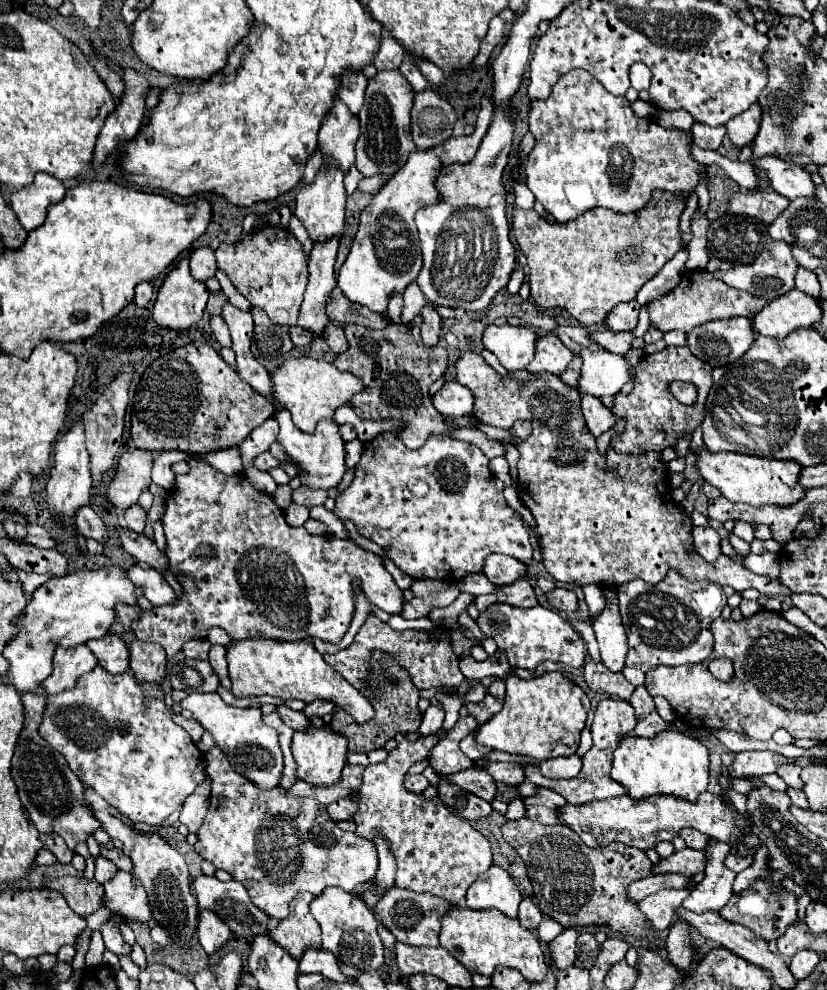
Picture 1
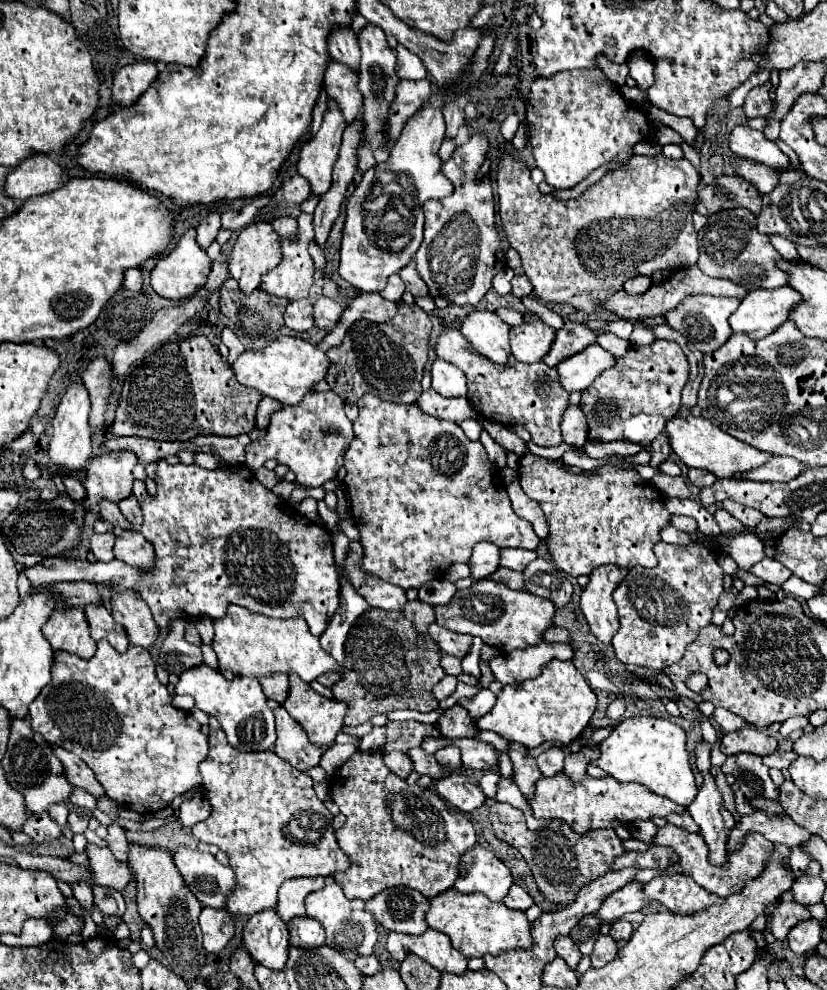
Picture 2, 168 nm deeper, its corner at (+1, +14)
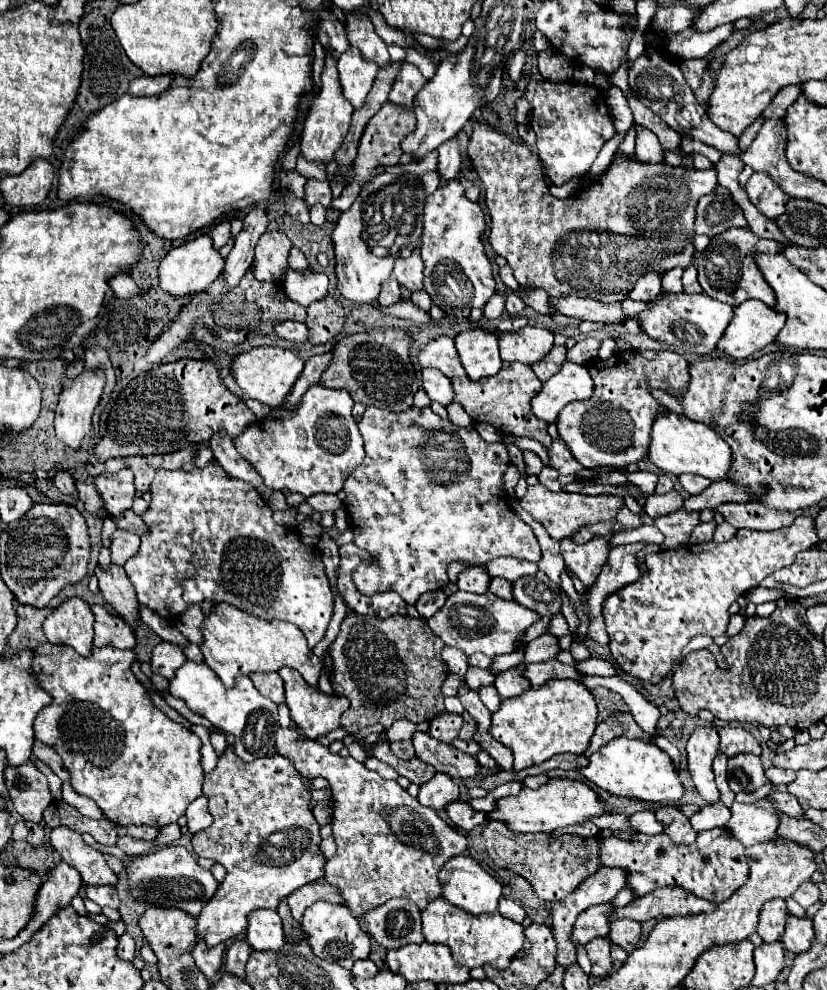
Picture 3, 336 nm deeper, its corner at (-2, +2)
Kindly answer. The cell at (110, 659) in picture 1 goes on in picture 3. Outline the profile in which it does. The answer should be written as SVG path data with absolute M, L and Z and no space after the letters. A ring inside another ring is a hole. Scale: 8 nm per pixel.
M93 605L91 611L95 615L95 639L93 639L95 647L105 647L105 645L113 645L117 649L135 647L137 639L133 629L119 615L109 613L101 605Z

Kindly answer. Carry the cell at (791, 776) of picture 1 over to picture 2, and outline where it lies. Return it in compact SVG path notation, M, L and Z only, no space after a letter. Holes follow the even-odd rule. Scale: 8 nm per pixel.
M774 751L774 753L766 755L762 761L764 761L766 767L776 767L776 769L784 771L784 769L790 767L790 763L792 763L796 757L798 757L798 755L796 755L794 751Z

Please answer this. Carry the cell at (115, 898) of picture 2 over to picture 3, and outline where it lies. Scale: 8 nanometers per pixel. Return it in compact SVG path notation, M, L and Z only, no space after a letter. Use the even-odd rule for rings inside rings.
M97 885L97 887L87 887L85 895L95 901L99 907L115 907L119 909L119 897L115 893L115 887L111 885Z

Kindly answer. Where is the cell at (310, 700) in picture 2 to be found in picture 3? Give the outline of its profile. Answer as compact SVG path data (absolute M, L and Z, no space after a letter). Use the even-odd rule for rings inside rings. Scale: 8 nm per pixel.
M283 667L281 671L279 671L279 675L281 675L281 679L285 681L285 697L287 697L287 707L289 707L289 711L291 711L291 721L307 735L307 737L311 737L311 739L317 739L317 737L323 737L323 735L327 735L327 733L331 733L331 731L335 731L335 729L339 729L341 727L341 723L339 723L339 717L343 715L343 711L347 711L349 709L349 701L345 699L345 697L327 697L327 695L323 695L319 689L311 689L305 681L303 681L303 677L297 673L297 671L293 671L293 669L287 669L287 667Z

